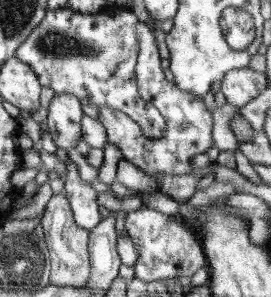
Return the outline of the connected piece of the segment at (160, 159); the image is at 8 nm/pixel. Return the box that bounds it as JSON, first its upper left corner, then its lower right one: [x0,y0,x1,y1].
[99,23,212,177]

